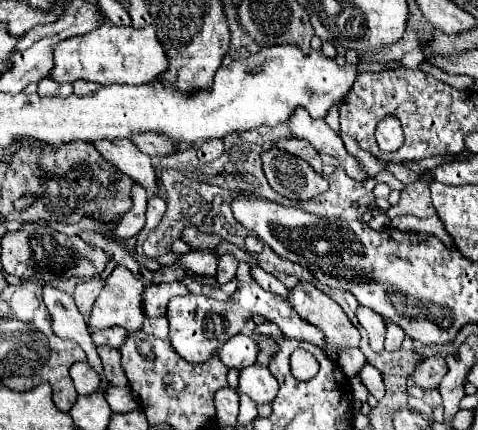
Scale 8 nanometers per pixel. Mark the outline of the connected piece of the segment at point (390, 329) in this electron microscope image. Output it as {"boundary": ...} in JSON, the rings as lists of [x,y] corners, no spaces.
{"boundary":[[[386,321],[386,343],[384,343],[384,347],[386,347],[388,351],[396,351],[396,349],[400,349],[404,337],[406,337],[404,331],[402,331],[396,323]]]}

